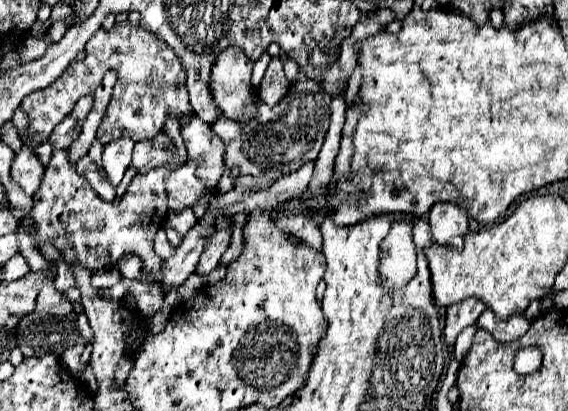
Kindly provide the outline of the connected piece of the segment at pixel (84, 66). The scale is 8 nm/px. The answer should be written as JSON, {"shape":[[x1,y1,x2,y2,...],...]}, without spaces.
{"shape":[[123,21,115,23,111,31,99,29,93,39,89,39,87,47,89,59,85,59,83,63,74,60,57,79,57,83,51,83,47,89,35,91,21,101,19,107,29,117,29,129,27,133,19,133,21,137,27,137,35,145,47,141,53,127,73,111,75,103,81,97,95,93,95,89,101,85,103,75,109,69,117,71,117,83,113,87,111,101,97,129,97,139,103,145,121,137,131,137,135,143,151,139,163,131,167,117,181,121,189,119,189,115,195,115,185,87,185,69,179,67,175,51,169,49,167,43,151,31,143,27,133,29,129,21]]}

